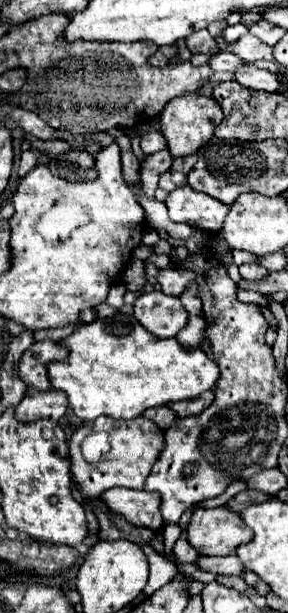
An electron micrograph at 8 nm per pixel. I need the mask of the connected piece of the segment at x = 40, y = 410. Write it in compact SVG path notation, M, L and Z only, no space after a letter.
M32 386L26 390L22 402L16 406L16 418L20 422L34 422L40 418L60 420L68 408L68 398L60 390L34 390Z

